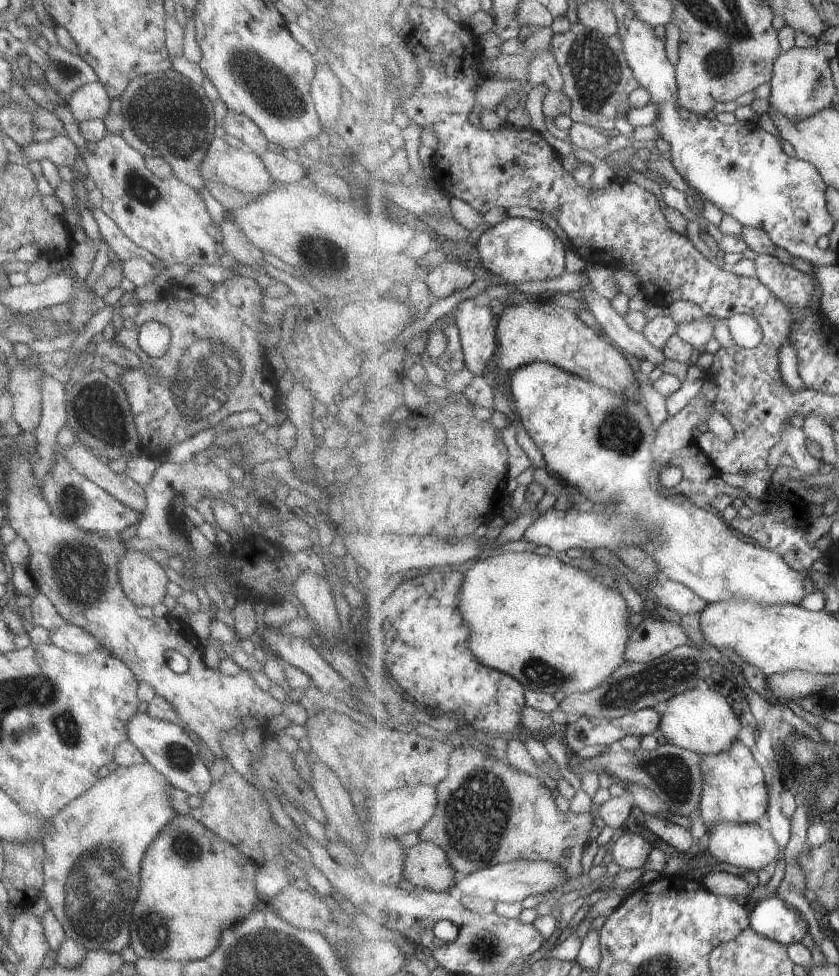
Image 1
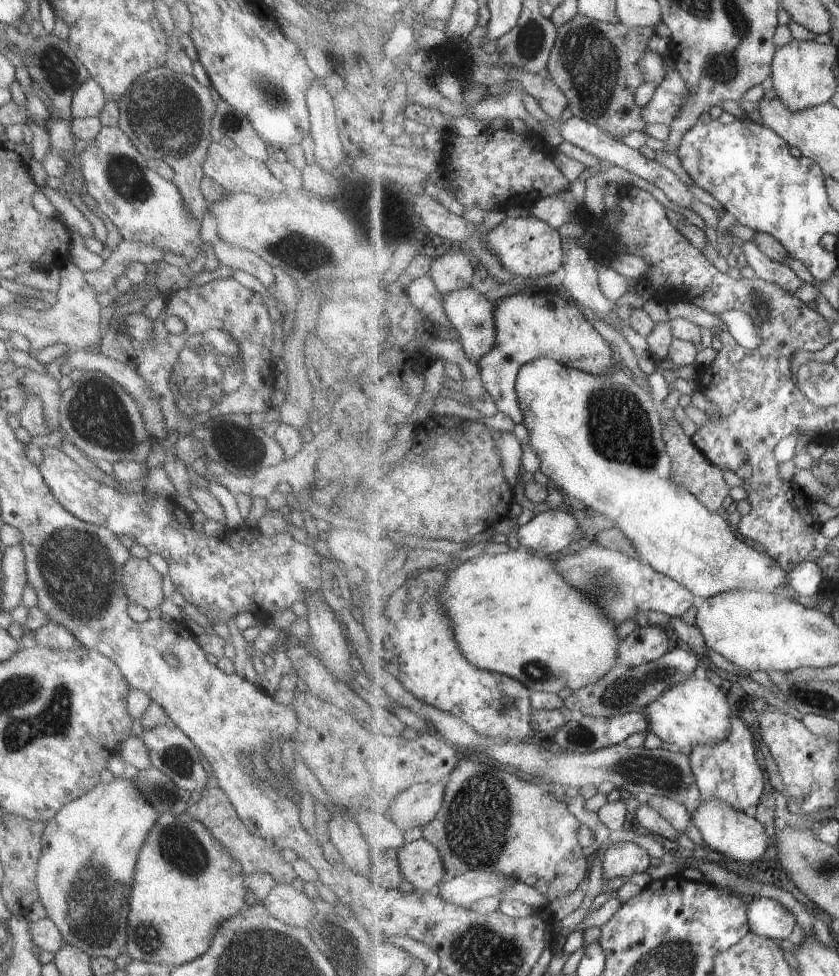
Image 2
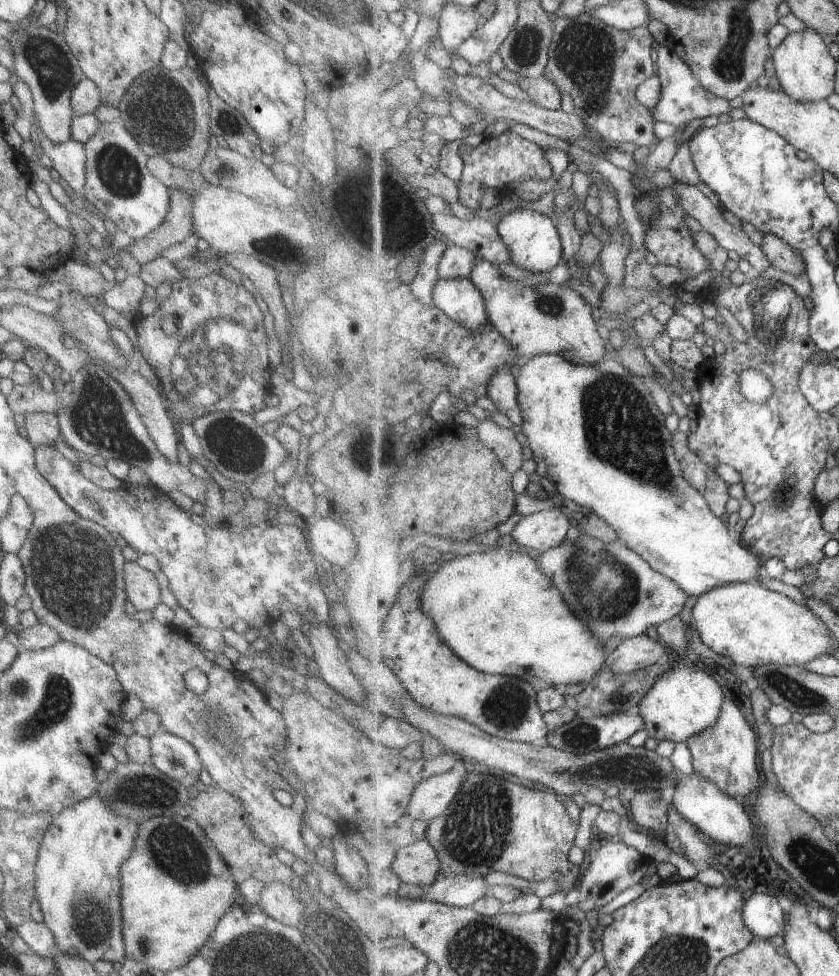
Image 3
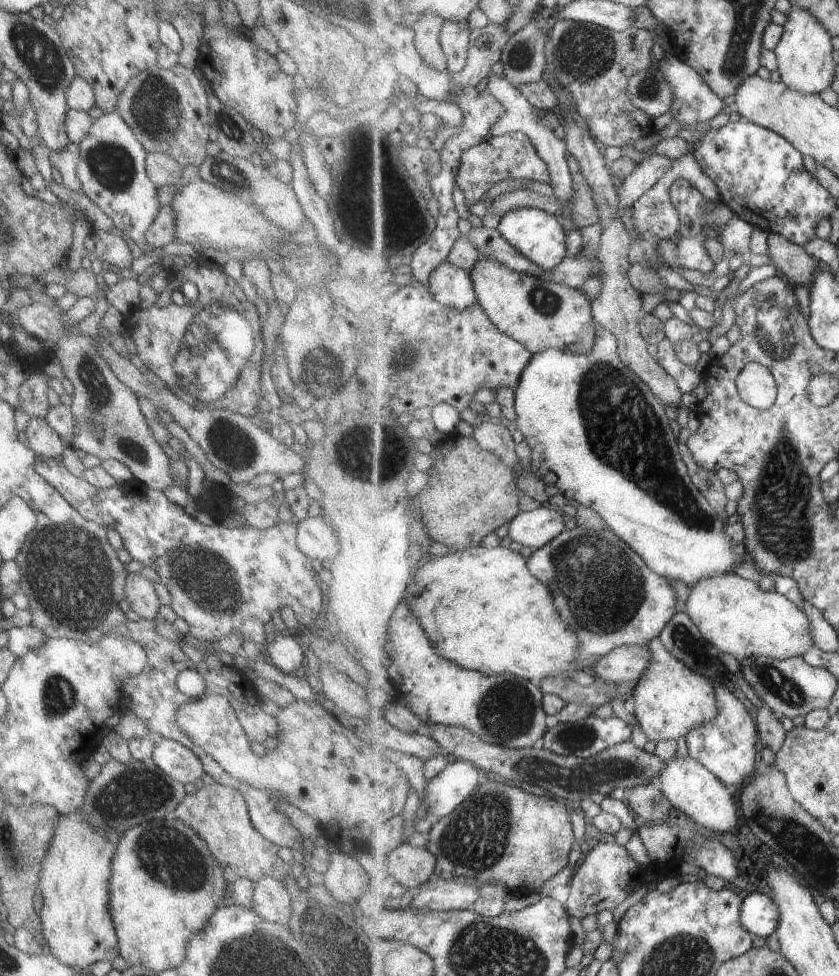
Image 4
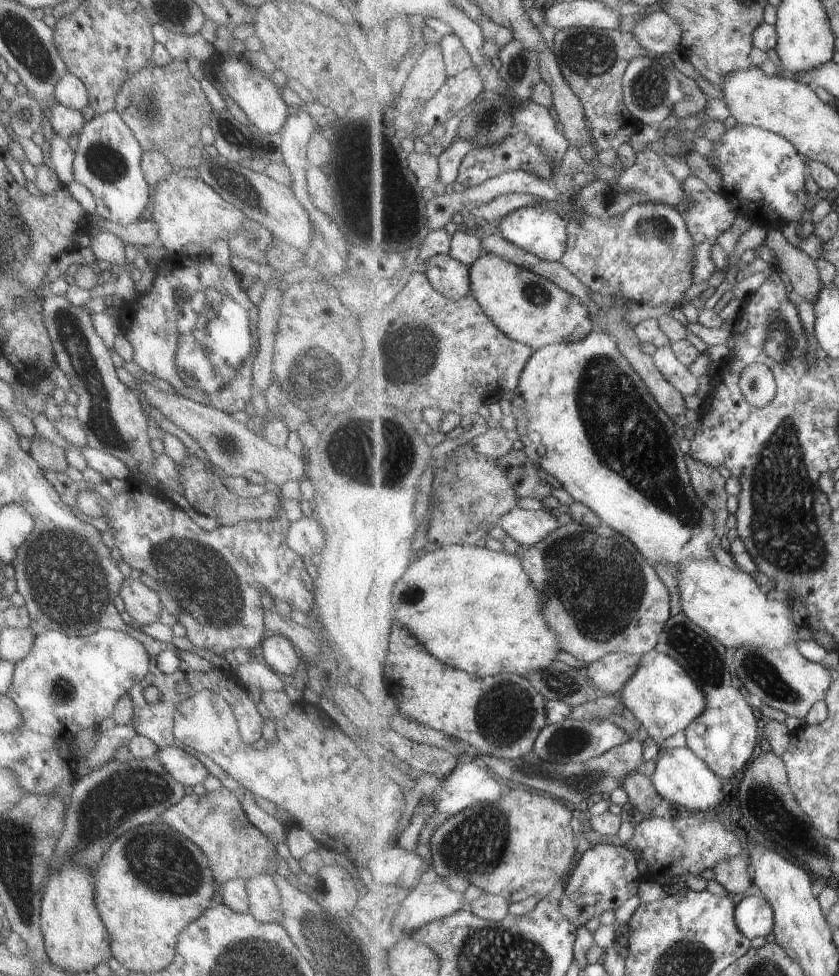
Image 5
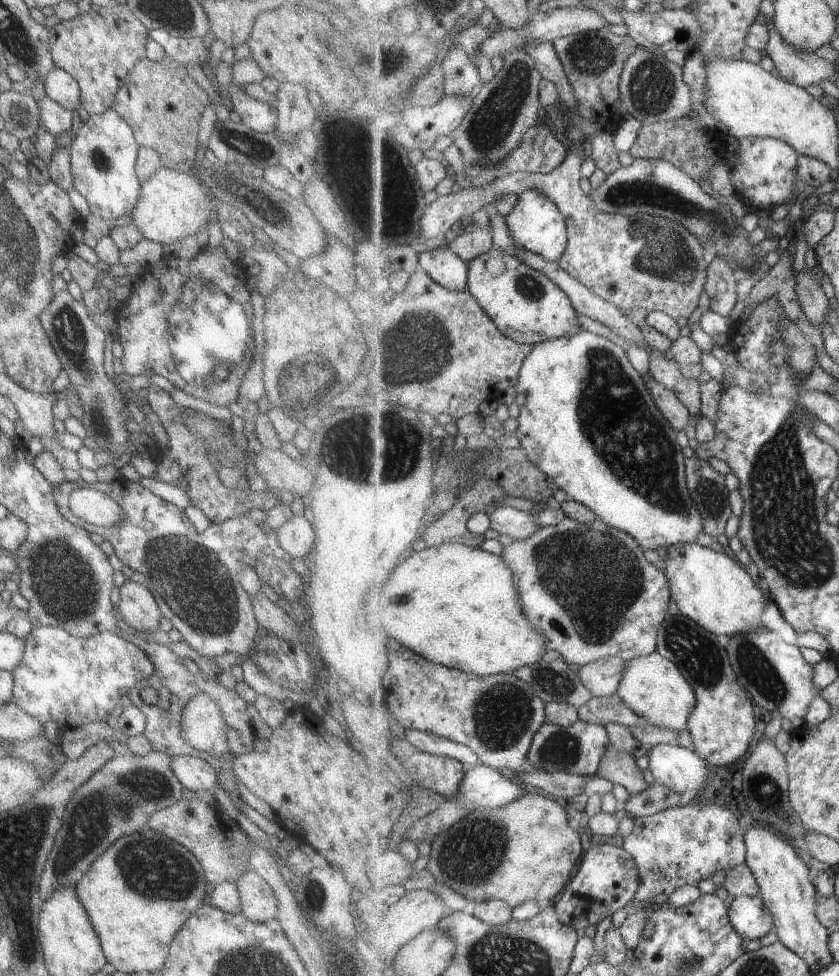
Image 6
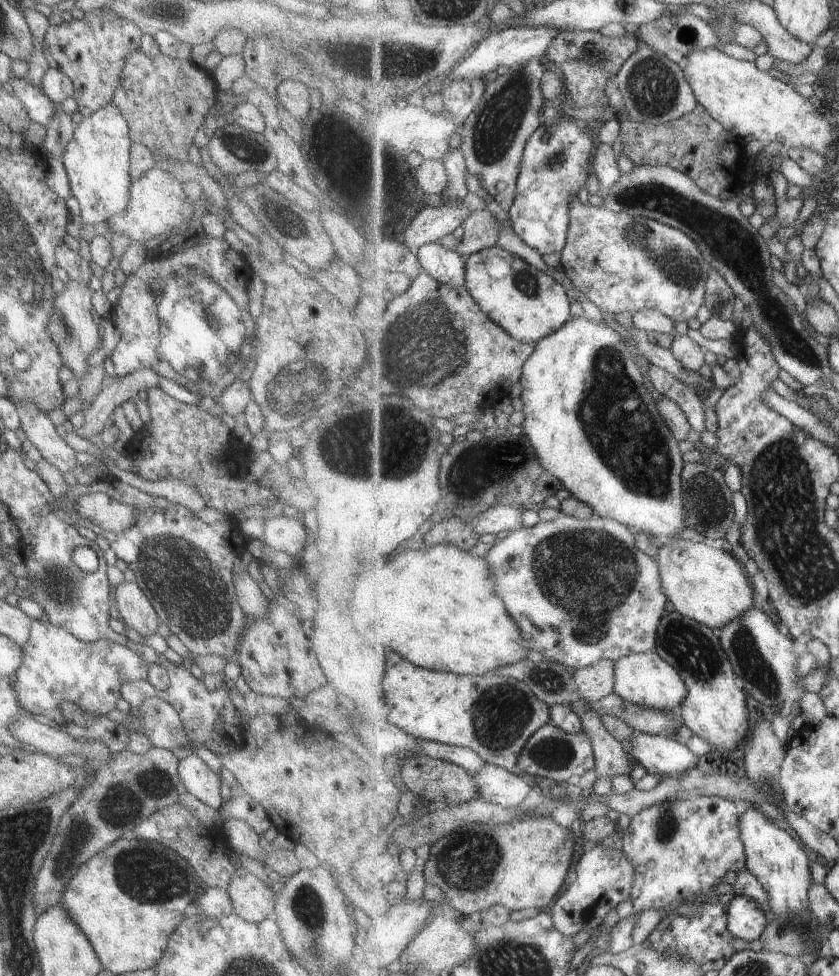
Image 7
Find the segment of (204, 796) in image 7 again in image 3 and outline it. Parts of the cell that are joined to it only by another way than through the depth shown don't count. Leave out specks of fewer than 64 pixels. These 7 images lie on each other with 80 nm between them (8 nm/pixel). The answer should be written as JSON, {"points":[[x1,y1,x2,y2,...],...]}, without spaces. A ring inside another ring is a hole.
{"points":[[159,730,149,738,150,763,185,788,195,785,202,766,195,749,175,735]]}

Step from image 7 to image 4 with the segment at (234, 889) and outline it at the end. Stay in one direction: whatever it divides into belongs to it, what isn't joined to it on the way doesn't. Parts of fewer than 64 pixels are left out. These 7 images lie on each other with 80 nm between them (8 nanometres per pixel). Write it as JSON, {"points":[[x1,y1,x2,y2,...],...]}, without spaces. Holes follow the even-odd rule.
{"points":[[263,877,253,882,252,901,250,908,253,909,262,919,272,923,286,925,291,916,289,904,292,900,282,882,271,877]]}

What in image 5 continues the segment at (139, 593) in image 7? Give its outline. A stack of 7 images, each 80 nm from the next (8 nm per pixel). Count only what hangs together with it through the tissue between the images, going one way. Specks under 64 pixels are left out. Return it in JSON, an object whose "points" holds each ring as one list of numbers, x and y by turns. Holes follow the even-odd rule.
{"points":[[125,577,118,594,123,601,125,612,131,616,133,625,142,627,158,620,162,609,158,594,149,589,139,579]]}

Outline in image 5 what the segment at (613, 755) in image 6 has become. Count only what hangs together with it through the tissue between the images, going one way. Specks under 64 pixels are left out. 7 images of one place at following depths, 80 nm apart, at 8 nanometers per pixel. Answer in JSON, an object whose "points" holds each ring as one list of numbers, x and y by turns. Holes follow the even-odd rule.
{"points":[[639,771,631,773,621,788,628,795,628,800,638,817,648,819,669,812,669,806,665,798,657,792,652,776,647,777]]}

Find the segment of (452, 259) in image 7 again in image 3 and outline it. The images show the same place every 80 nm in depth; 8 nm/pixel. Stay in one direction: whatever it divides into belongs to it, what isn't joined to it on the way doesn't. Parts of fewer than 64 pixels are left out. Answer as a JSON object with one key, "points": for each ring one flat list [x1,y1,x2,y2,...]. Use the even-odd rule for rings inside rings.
{"points":[[441,279,434,288,434,304,469,331,481,331,490,324,486,300,469,279]]}

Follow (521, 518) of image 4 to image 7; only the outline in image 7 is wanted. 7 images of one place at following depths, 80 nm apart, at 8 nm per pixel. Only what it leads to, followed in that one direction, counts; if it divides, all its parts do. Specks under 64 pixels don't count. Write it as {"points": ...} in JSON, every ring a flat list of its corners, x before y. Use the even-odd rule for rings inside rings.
{"points":[[495,505,473,517,468,525,480,535,493,532,508,532,508,535,523,528,523,509,515,505]]}

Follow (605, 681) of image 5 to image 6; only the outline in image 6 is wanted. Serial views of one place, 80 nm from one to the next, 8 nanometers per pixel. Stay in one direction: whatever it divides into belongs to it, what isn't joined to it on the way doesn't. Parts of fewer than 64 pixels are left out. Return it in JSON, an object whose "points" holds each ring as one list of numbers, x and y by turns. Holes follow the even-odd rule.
{"points":[[609,657,579,668,580,677,595,697,617,694,628,662,624,658]]}

